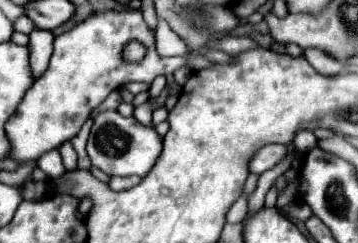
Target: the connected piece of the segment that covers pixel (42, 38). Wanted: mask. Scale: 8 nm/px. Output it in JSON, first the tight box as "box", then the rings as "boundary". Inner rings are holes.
{"box":[27,29,53,77],"boundary":[[[33,29],[29,33],[27,49],[29,49],[29,55],[31,55],[33,77],[39,77],[47,69],[49,57],[53,53],[53,33],[43,31],[43,29]]]}

